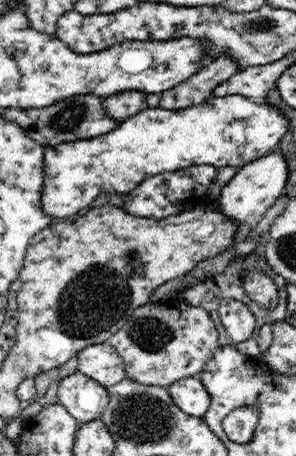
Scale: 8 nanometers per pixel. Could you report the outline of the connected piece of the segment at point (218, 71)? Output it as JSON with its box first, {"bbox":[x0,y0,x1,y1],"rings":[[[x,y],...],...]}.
{"bbox":[160,54,239,111],"rings":[[[221,54],[219,58],[207,62],[189,79],[183,80],[171,89],[162,91],[160,108],[175,111],[200,105],[213,97],[212,89],[239,71],[233,58]]]}

